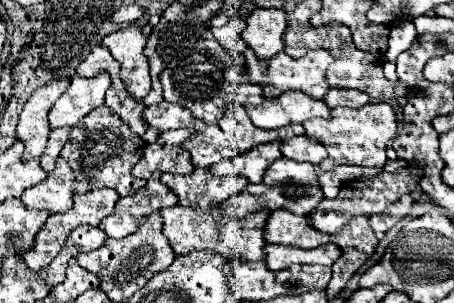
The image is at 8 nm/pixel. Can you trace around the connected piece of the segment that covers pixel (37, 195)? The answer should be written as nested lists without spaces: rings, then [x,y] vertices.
[[[58,159],[56,161],[56,169],[36,187],[24,191],[24,195],[20,197],[22,203],[28,209],[36,209],[36,211],[48,211],[48,213],[64,213],[72,207],[72,169],[68,167],[66,159]]]

